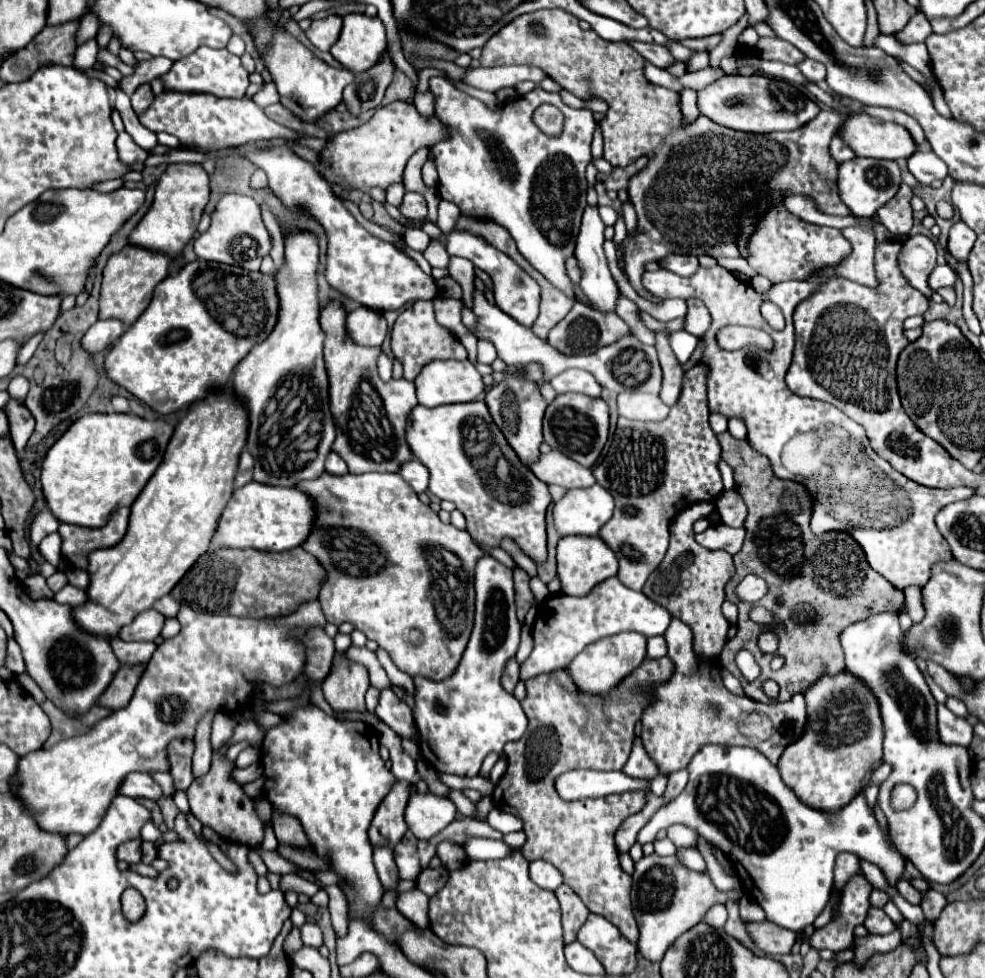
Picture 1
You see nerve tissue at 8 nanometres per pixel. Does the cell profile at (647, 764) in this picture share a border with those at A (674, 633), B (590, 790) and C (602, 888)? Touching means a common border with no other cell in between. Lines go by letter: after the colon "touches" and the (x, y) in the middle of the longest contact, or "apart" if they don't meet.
A: touches (649, 756)
B: touches (634, 778)
C: touches (629, 753)

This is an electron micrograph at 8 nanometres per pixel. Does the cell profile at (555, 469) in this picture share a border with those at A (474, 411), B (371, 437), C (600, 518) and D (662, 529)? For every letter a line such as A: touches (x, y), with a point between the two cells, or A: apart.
A: touches (537, 476)
B: apart
C: touches (582, 487)
D: touches (593, 474)

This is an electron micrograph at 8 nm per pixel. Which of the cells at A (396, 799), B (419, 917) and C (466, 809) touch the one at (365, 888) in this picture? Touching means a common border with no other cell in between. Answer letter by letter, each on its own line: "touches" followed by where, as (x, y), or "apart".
A: touches (375, 811)
B: touches (403, 915)
C: apart

